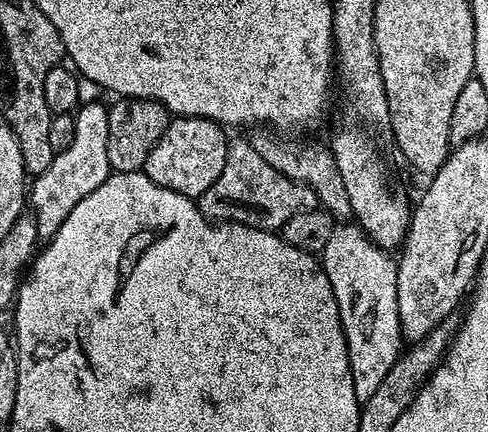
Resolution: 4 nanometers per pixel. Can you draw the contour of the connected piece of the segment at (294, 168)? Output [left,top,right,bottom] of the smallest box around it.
[247,127,353,219]

